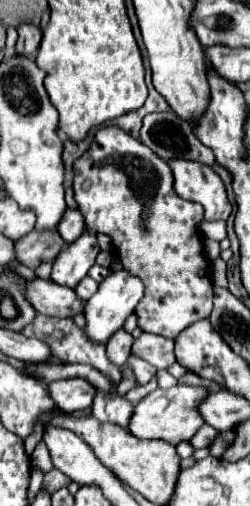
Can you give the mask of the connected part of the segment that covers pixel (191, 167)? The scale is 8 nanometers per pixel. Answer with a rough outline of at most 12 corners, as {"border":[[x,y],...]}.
{"border":[[171,159],[179,197],[203,205],[205,221],[231,203],[211,165]]}

